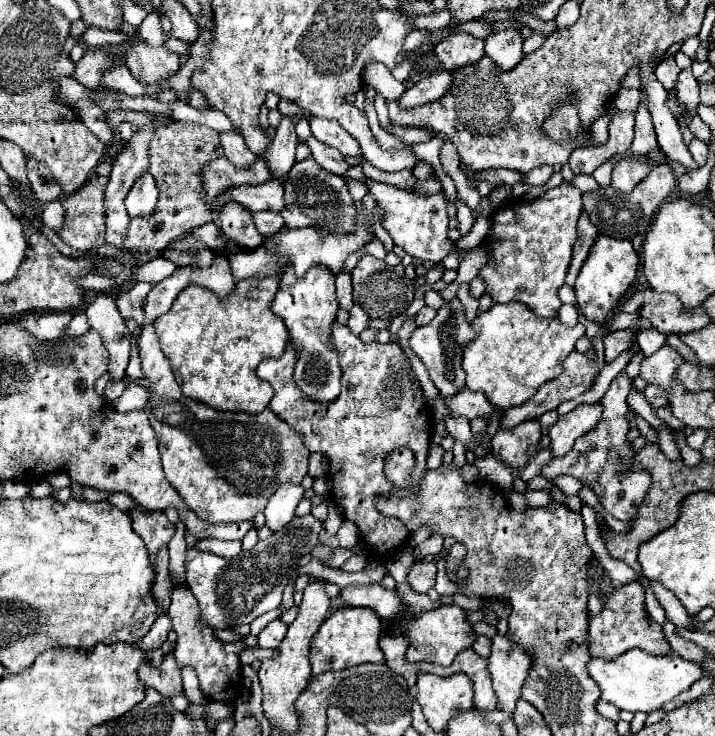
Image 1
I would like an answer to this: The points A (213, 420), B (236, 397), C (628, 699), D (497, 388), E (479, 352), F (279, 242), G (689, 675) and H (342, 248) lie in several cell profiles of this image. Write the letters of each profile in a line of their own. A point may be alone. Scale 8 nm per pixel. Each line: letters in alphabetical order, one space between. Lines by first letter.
A
B
C G
D E
F H

